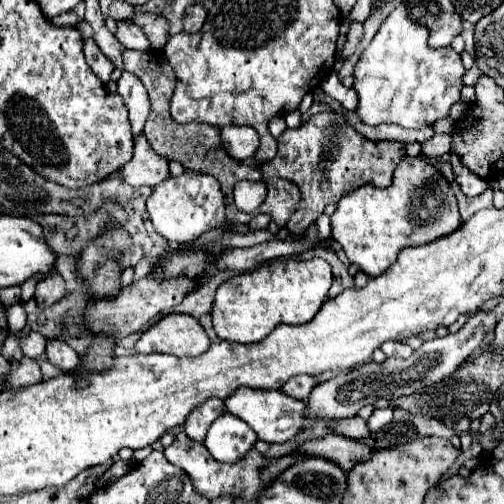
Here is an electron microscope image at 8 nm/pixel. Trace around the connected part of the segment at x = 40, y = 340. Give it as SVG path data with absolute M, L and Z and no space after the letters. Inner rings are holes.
M32 330L32 332L28 332L26 336L20 338L20 348L22 348L22 352L28 358L38 358L46 350L46 338L42 334L38 334L38 332Z

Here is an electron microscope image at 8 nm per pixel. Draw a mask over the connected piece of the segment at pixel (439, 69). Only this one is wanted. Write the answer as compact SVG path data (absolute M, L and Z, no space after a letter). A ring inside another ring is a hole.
M406 2L396 6L382 22L370 46L354 66L354 90L360 92L356 112L370 124L398 124L404 128L426 128L448 116L450 106L460 102L464 66L450 48L428 46L428 28L410 20Z

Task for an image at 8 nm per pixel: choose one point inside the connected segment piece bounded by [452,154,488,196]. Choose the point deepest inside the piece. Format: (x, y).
(470, 184)

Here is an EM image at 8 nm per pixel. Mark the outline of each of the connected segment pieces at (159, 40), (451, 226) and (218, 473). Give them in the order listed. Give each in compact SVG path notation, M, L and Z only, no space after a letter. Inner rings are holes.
M138 12L138 14L134 14L132 22L144 30L144 34L148 36L150 46L152 46L154 50L162 50L162 48L164 48L164 44L166 44L168 38L170 38L170 34L168 34L168 32L170 32L170 24L168 24L168 20L166 20L164 16Z
M422 156L402 158L390 188L376 190L374 186L364 186L354 190L338 202L338 210L332 214L332 238L342 246L350 264L356 264L370 278L386 272L402 248L448 236L458 226L460 214L454 192Z
M178 432L176 440L168 448L164 448L164 456L172 464L180 466L192 478L196 490L200 494L204 494L206 498L218 498L218 496L226 496L228 494L228 496L246 498L246 500L250 500L250 496L260 494L264 484L268 484L268 480L272 480L276 474L280 474L280 470L286 470L288 466L292 466L292 462L298 462L298 458L282 456L280 460L272 460L272 464L266 466L268 460L258 450L252 448L242 460L238 460L234 464L222 464L222 462L216 462L212 458L212 454L206 450L204 444L188 440L188 436L184 432Z

